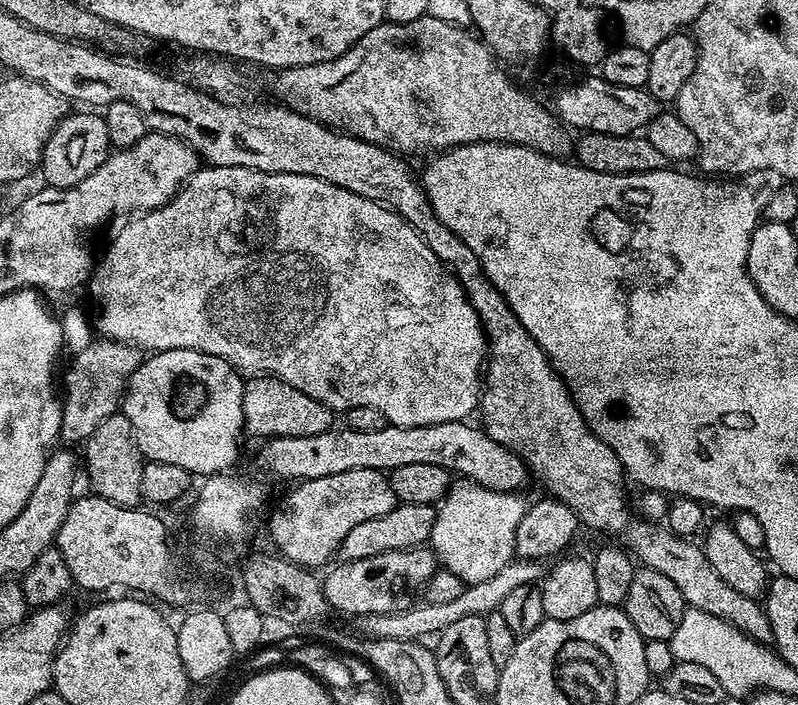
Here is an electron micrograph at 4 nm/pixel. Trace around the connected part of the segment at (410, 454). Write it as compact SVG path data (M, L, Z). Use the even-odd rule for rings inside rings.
M455 420L454 422L442 422L441 424L427 424L426 426L394 426L385 423L382 430L354 430L347 426L333 426L322 434L310 434L309 436L274 436L267 441L268 444L260 452L260 464L272 476L277 476L280 480L292 480L288 482L299 482L301 480L313 480L314 478L326 478L326 474L343 474L346 470L378 470L379 472L390 474L398 466L415 466L420 463L421 466L442 466L449 474L455 474L457 477L465 480L474 480L492 490L502 490L503 492L519 493L520 488L524 488L530 481L530 473L527 464L522 458L518 458L518 454L514 454L510 450L506 450L506 446L502 446L498 442L494 442L494 438L490 438L484 432L483 427L477 426L475 423Z

